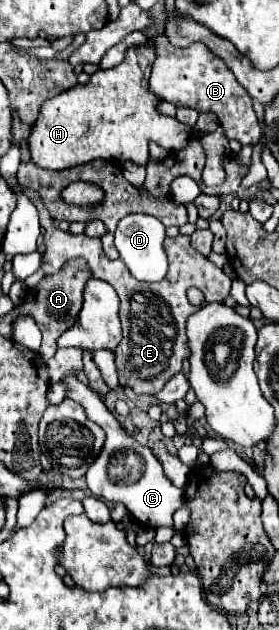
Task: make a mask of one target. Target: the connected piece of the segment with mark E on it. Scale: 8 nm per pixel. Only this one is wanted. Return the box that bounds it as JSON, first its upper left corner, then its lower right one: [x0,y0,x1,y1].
[18,185,232,395]

